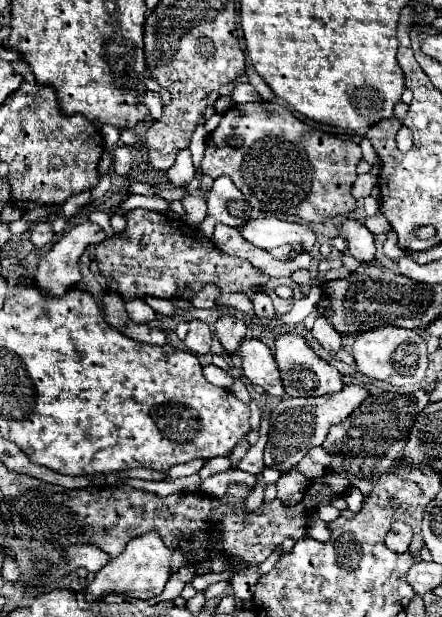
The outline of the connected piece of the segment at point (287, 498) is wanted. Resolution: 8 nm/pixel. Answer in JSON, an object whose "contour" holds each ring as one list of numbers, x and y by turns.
{"contour":[[289,470,287,474,281,474,281,478,277,480,277,498,285,506,293,506,301,502,305,494,305,482,307,478,297,470]]}

